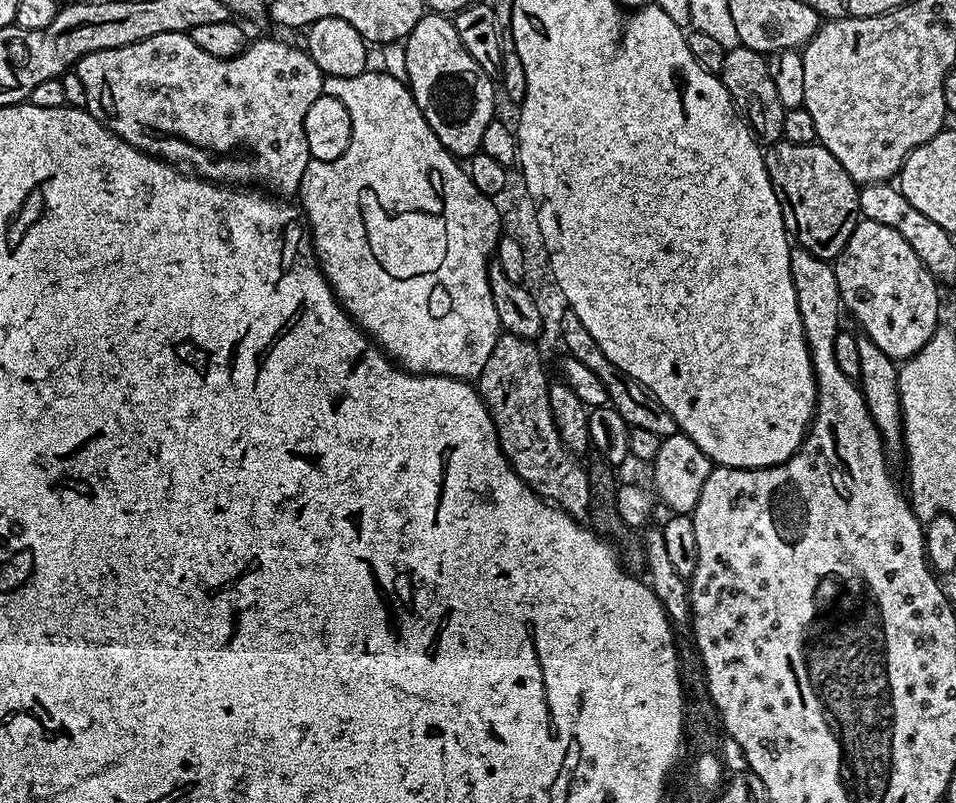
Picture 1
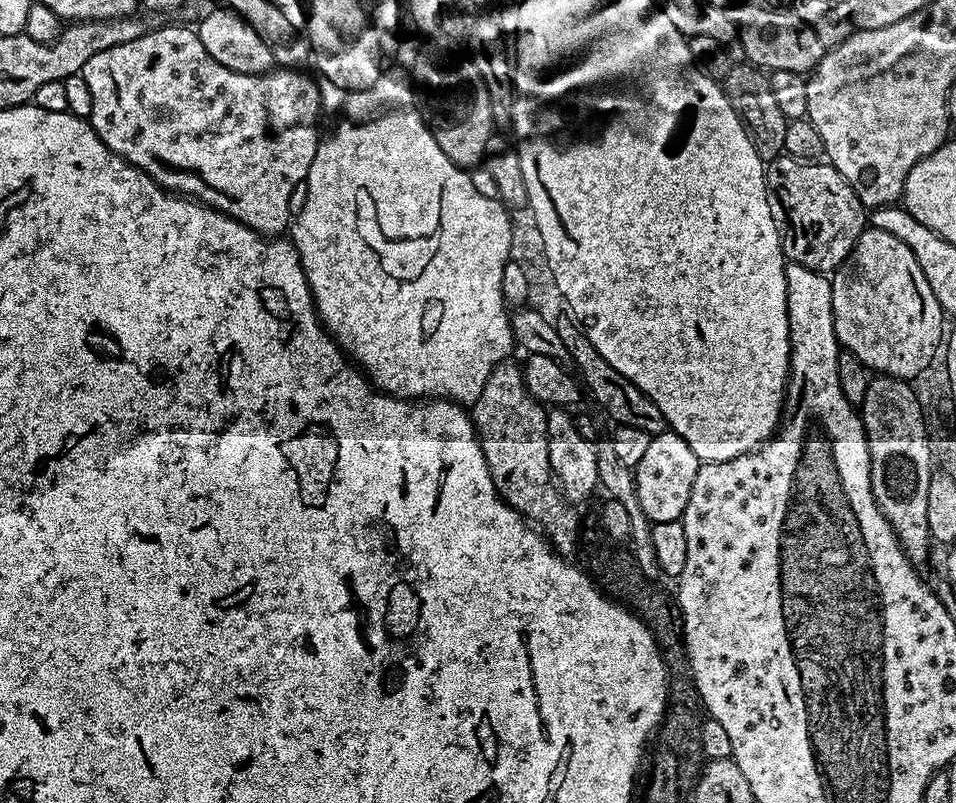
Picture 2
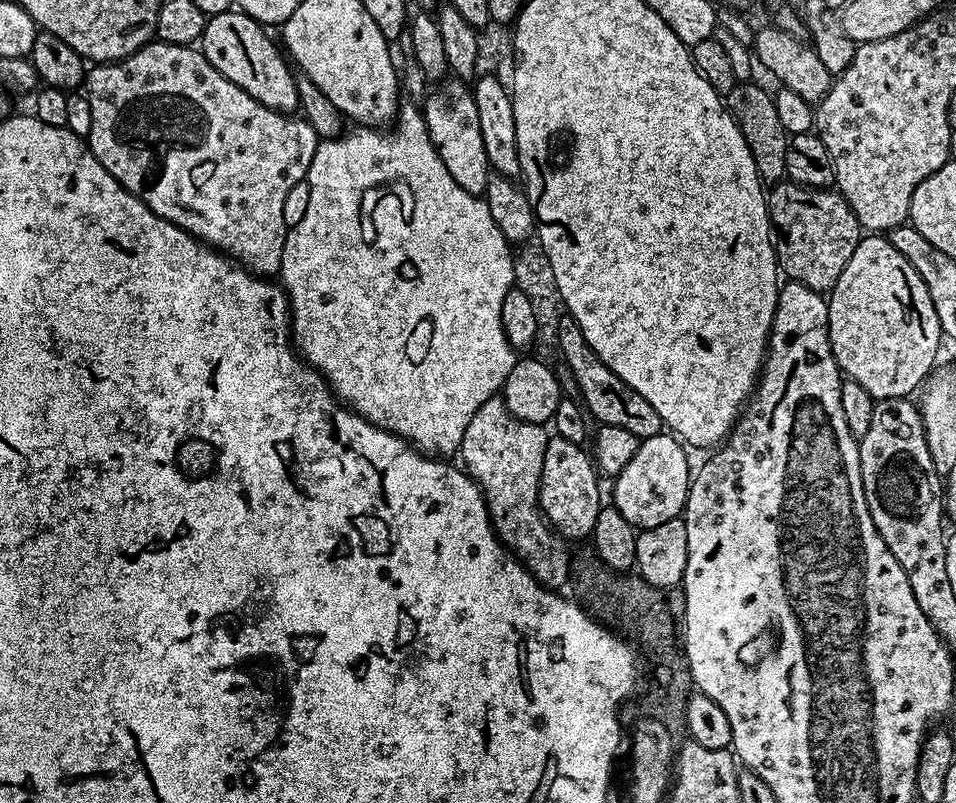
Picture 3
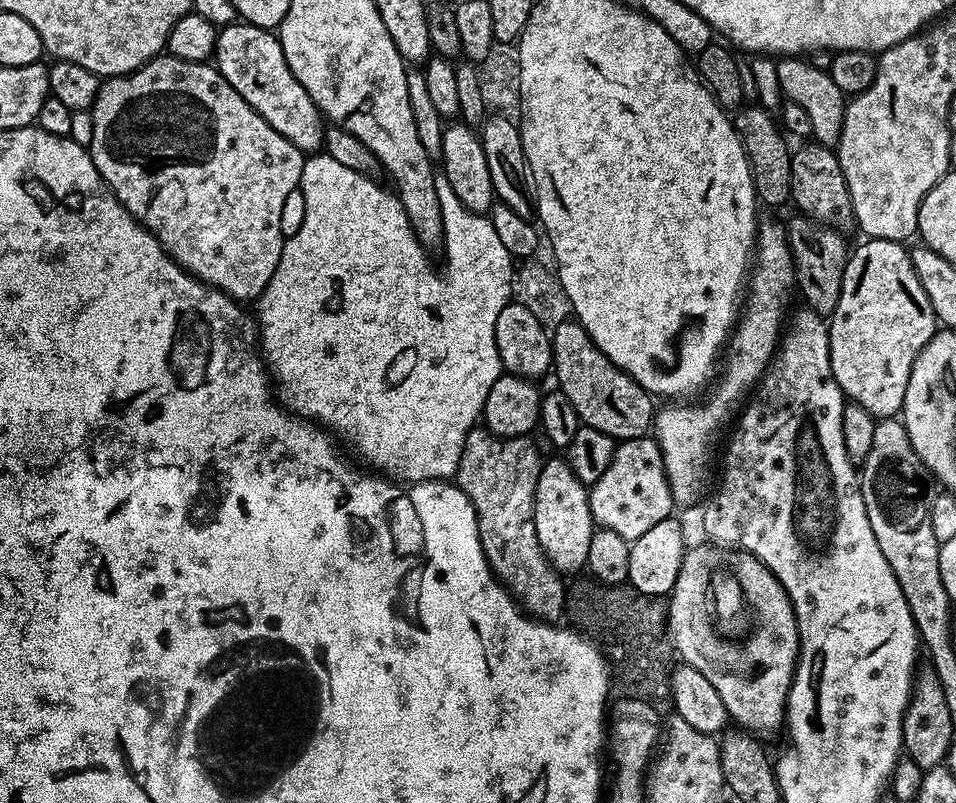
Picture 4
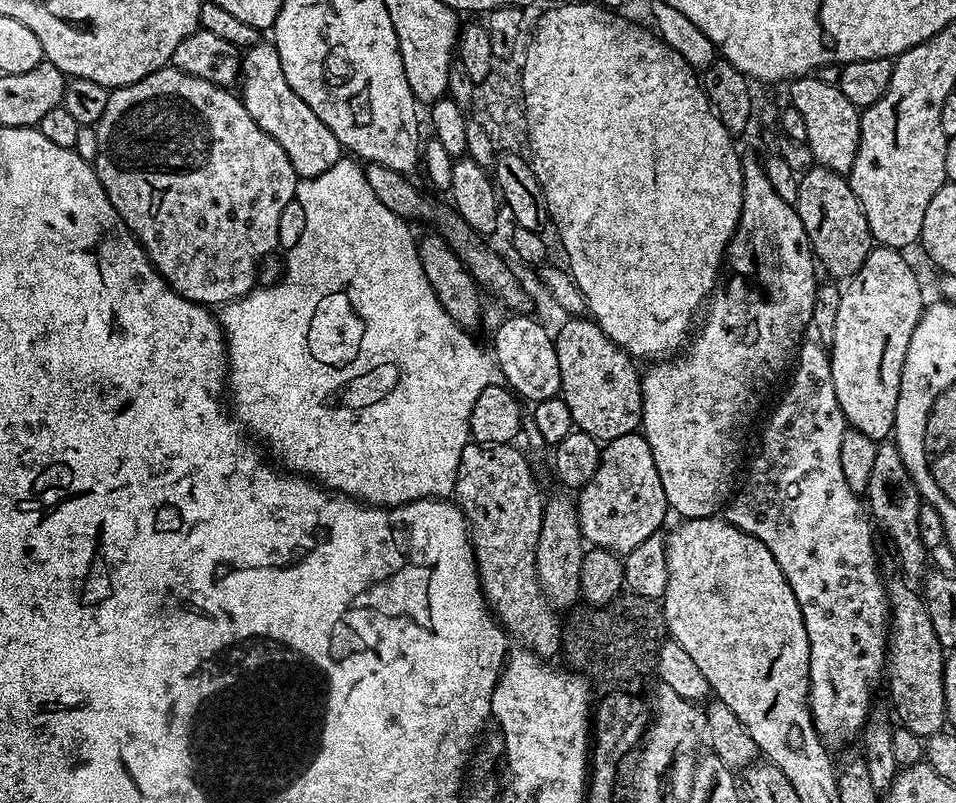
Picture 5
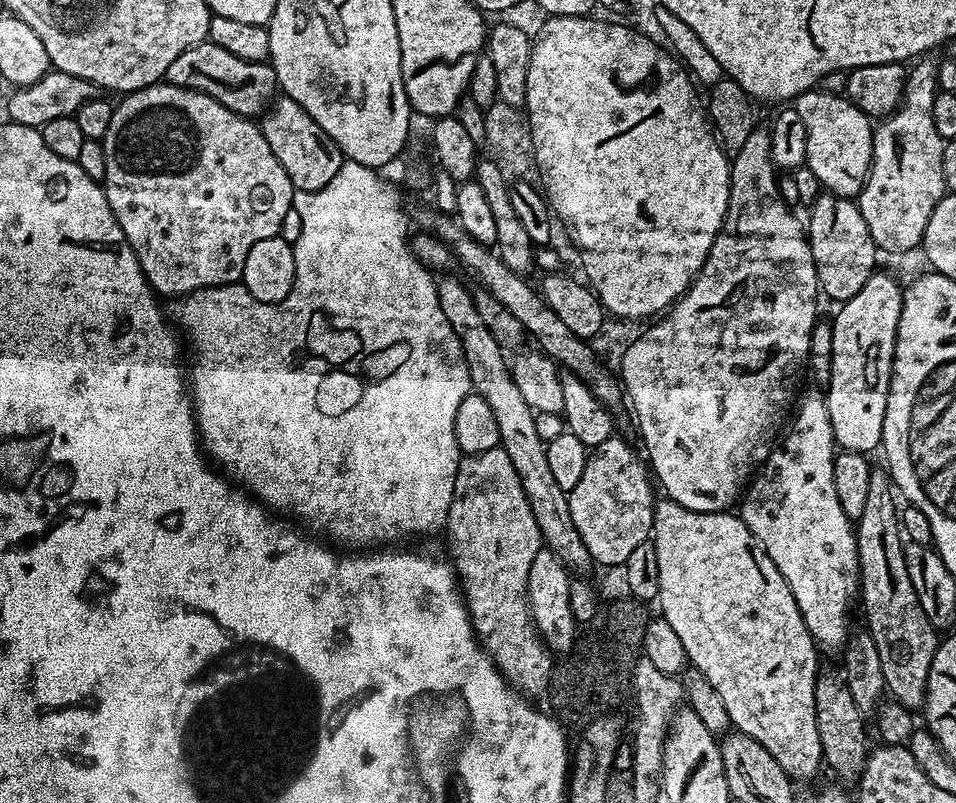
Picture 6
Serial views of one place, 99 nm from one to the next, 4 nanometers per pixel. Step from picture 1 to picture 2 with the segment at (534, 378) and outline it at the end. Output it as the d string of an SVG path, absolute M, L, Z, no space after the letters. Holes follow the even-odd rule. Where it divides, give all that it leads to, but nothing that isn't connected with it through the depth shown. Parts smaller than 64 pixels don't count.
M505 362L498 365L486 378L482 394L478 394L476 403L471 405L472 425L476 427L476 436L486 458L486 466L492 475L496 493L516 512L527 518L542 533L545 540L568 558L573 554L576 543L580 540L580 516L575 507L564 499L563 492L554 486L550 450L548 449L548 413L545 405L539 404L524 386L524 373L519 363Z

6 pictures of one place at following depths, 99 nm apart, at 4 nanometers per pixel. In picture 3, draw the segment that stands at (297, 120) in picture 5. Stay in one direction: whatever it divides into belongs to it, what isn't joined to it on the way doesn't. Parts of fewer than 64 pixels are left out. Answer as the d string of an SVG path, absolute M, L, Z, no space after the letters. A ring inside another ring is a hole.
M233 10L209 16L198 44L210 66L230 78L234 86L246 90L250 98L262 102L262 106L276 109L277 112L295 113L300 106L296 76L288 69L289 61L285 53L278 44L276 49L275 42L264 32L267 32L265 25L259 24L253 16Z

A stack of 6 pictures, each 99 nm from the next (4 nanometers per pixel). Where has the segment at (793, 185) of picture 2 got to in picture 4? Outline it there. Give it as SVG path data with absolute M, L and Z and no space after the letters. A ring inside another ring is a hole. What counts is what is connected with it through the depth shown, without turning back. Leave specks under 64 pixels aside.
M796 214L792 221L787 221L788 242L792 246L792 259L796 261L796 282L799 295L804 295L803 303L819 316L830 318L838 306L838 298L842 294L842 278L844 267L848 264L850 244L844 241L845 233L838 228L829 228L827 224L818 224L803 214Z

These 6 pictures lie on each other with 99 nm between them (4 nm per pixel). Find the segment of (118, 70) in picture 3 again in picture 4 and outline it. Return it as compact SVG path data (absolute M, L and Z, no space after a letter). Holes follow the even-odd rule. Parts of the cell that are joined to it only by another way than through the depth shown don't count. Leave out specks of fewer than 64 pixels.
M167 54L155 56L153 60L148 60L142 67L126 76L107 77L101 83L98 98L92 104L90 111L94 118L94 138L90 145L92 161L98 174L108 183L108 189L116 195L121 206L145 230L154 234L154 238L158 238L158 242L169 256L197 280L208 284L211 288L217 288L220 292L225 292L237 302L259 300L270 278L274 278L274 270L278 270L278 258L282 258L286 239L284 207L300 187L305 153L300 152L298 146L294 146L294 142L282 138L282 134L278 134L278 130L274 130L274 126L270 126L270 122L266 122L262 114L255 112L250 102L246 102L246 98L242 98L242 94L238 94L238 90L234 90L234 86L230 86L230 82L222 78L220 71L208 62L190 62Z

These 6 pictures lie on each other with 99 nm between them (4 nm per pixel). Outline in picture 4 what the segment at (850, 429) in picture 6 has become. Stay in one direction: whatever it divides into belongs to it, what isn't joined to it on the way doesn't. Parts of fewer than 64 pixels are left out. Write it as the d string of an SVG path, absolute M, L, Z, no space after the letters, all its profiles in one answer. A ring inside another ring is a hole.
M899 240L863 241L855 245L848 257L842 278L842 294L838 306L828 324L830 342L830 366L838 386L851 403L870 410L877 418L896 418L901 415L906 398L906 382L910 382L910 370L918 354L938 331L936 312L918 282L918 274L912 265L909 249Z

